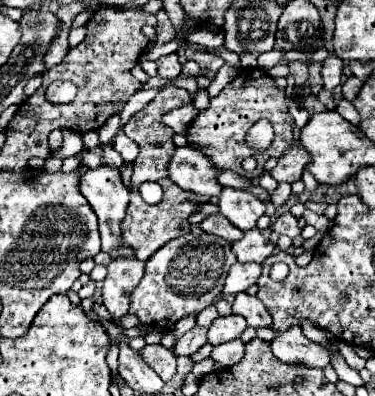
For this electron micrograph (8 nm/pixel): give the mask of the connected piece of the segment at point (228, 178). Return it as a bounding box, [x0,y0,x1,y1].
[217,169,261,195]

